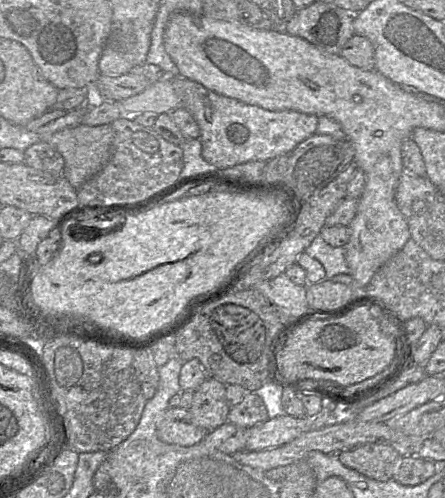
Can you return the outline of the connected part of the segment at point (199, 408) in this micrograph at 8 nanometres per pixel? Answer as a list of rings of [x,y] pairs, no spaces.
[[[207,377],[193,392],[189,411],[196,425],[211,431],[228,422],[230,407],[226,400],[226,385]]]

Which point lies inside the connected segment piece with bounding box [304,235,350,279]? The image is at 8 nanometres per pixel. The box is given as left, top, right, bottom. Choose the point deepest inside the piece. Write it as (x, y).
(333, 259)

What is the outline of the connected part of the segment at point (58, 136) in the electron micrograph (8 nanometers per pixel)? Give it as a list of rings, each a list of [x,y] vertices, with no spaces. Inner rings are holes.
[[[81,123],[54,133],[47,143],[62,155],[65,162],[63,175],[75,189],[78,189],[109,161],[112,155],[113,131],[110,124],[87,126]]]

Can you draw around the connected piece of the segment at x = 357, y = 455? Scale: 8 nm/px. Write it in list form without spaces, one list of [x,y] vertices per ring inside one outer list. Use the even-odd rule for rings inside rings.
[[[366,443],[338,454],[340,462],[377,481],[393,479],[402,456],[388,443]]]

